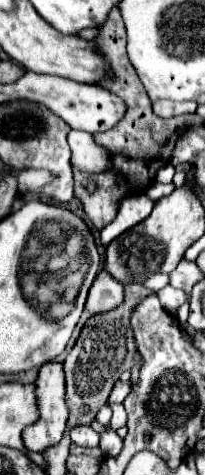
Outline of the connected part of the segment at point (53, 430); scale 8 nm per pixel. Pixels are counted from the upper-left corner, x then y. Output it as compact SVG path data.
M44 363L40 367L36 395L40 419L24 429L24 445L28 451L44 453L48 447L60 443L70 415L64 403L64 371L60 363Z

